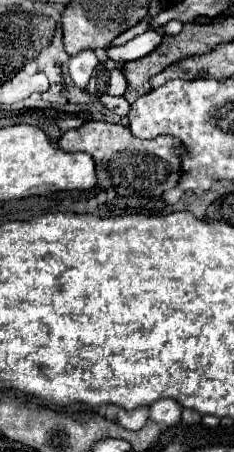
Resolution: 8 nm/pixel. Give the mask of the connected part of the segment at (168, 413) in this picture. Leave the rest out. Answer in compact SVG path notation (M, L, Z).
M162 398L162 402L154 402L154 406L150 406L150 418L164 426L178 424L180 414L182 408L178 406L178 402L170 402L170 398Z

